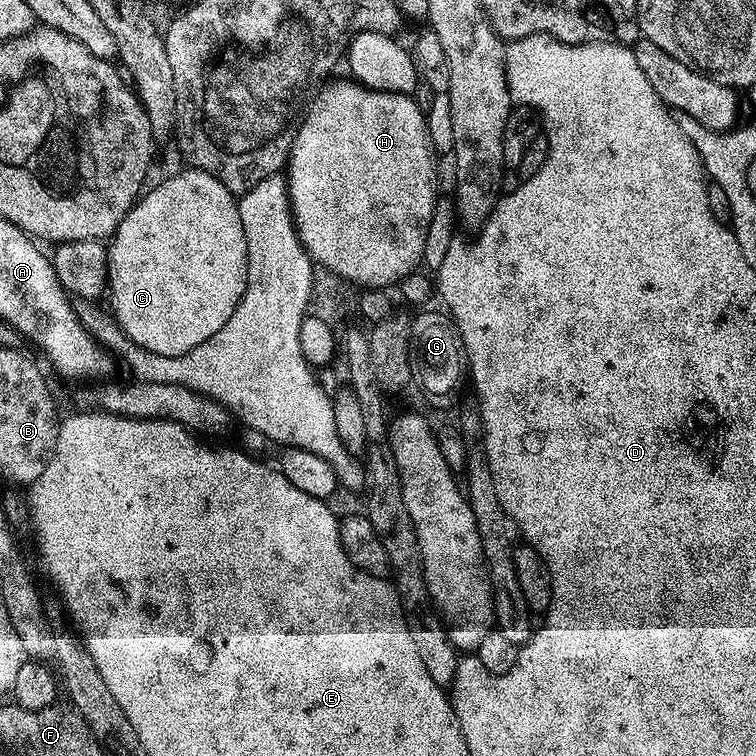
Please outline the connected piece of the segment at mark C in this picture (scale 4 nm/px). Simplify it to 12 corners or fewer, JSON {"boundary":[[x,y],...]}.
{"boundary":[[185,172],[110,240],[110,308],[181,356],[248,289],[237,197]]}

